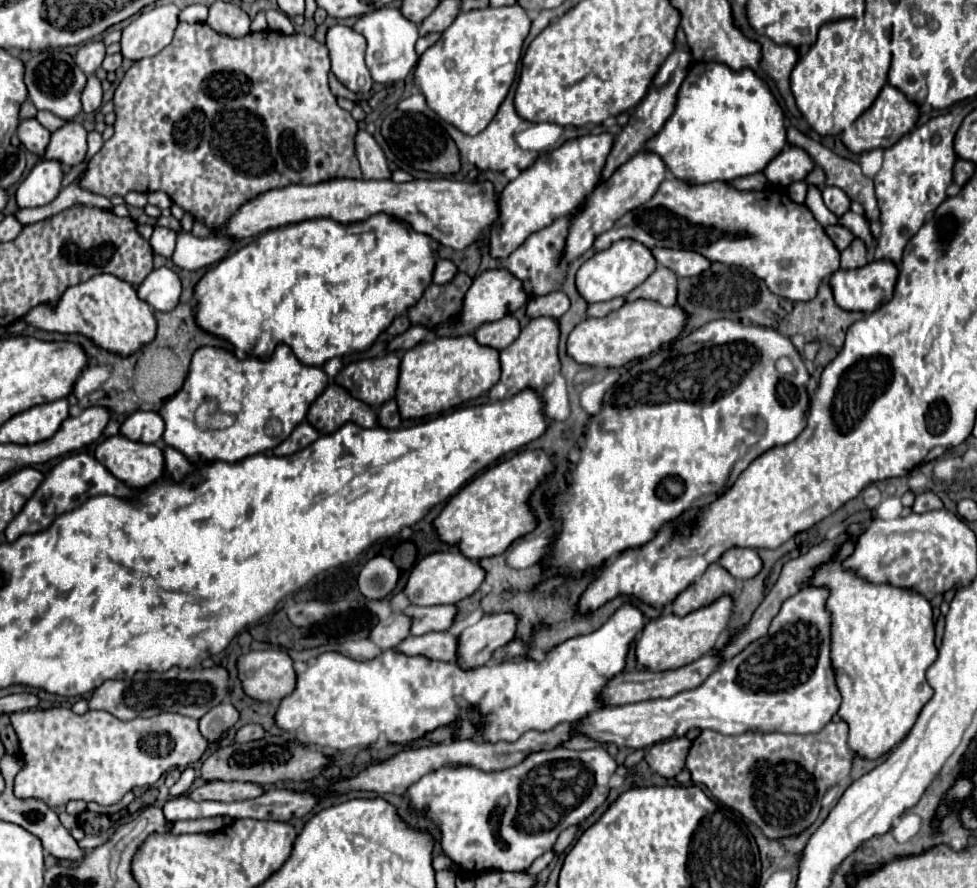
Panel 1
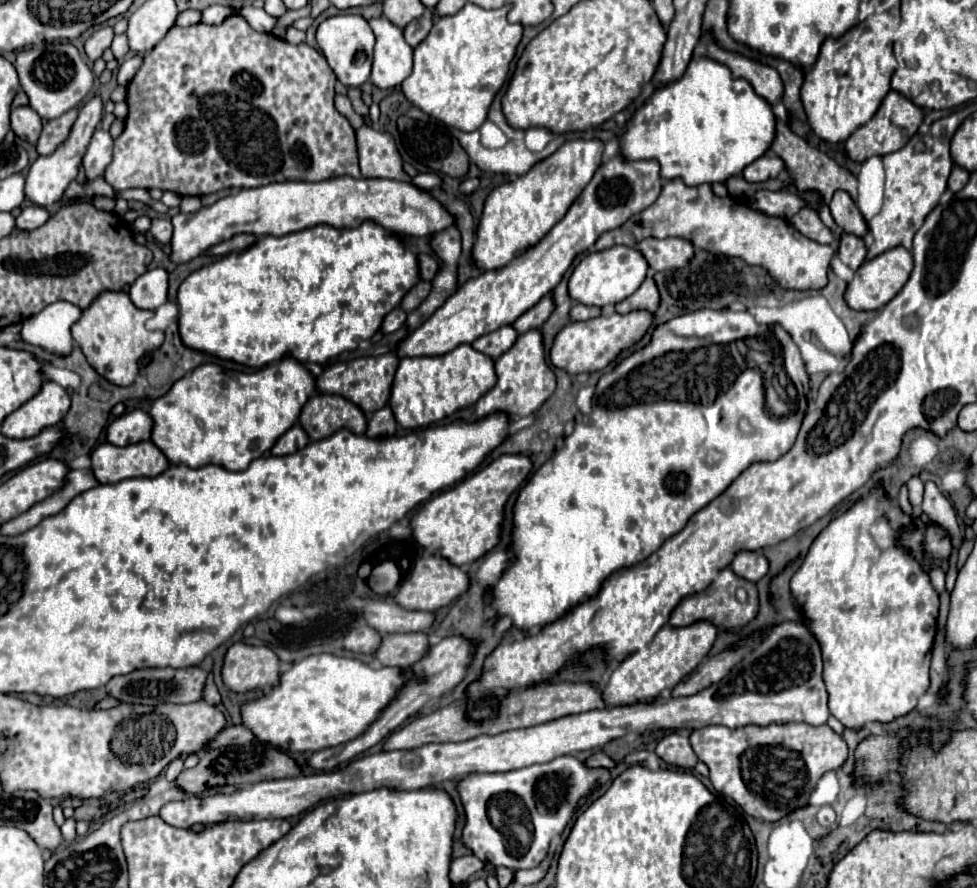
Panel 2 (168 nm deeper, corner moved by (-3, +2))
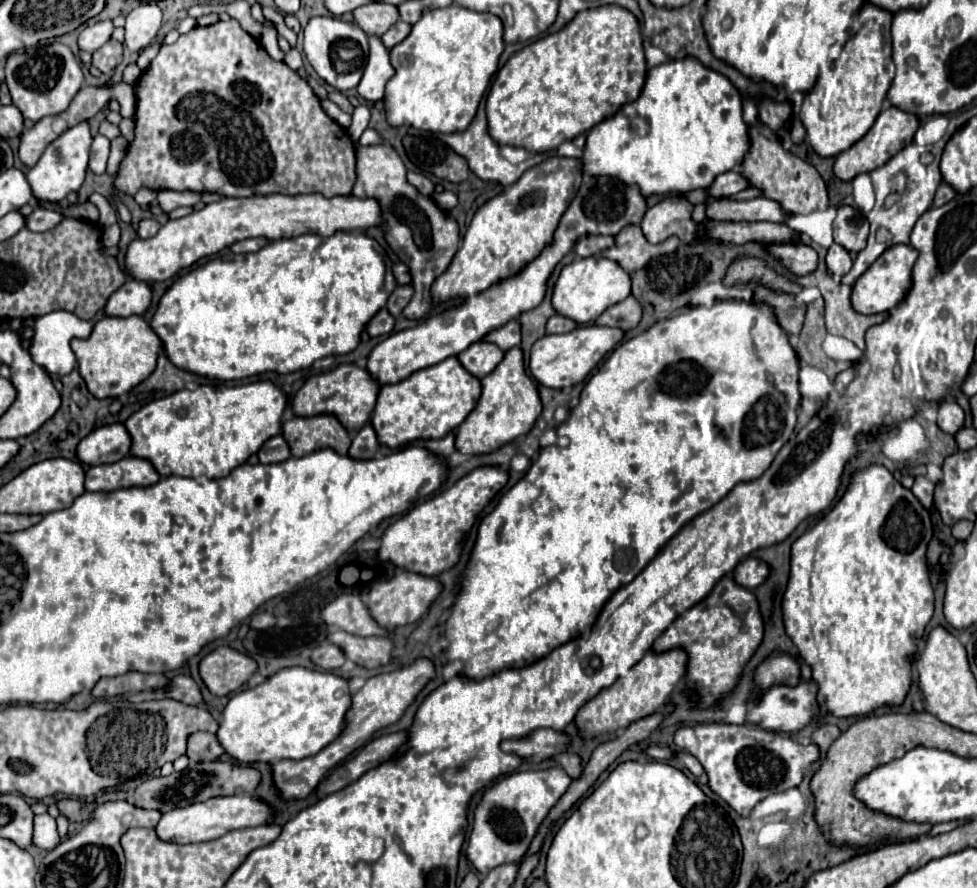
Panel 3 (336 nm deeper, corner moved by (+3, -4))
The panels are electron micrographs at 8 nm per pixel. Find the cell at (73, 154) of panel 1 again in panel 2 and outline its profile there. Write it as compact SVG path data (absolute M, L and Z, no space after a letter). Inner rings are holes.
M72 108L70 112L62 114L60 118L50 120L44 126L44 130L40 134L40 140L36 144L38 152L40 154L52 154L60 144L64 144L68 140L68 136L70 136L70 128L74 126L76 116L78 116L78 108Z

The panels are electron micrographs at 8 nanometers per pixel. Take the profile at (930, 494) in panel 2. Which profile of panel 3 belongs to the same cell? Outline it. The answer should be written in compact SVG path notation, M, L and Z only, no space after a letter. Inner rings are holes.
M916 476L916 482L912 486L914 496L926 506L932 506L932 496L934 496L934 482L930 482L926 476Z

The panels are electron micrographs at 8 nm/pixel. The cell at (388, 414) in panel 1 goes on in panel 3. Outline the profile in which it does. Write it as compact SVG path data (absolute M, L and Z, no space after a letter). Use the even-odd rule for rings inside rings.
M366 424L352 440L352 446L348 450L348 454L352 454L352 458L374 458L378 450L378 438L376 432L370 424Z

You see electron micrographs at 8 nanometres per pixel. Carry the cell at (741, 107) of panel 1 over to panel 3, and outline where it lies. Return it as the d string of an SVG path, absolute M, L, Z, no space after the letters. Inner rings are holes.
M680 58L648 70L640 96L588 132L580 160L584 174L612 176L624 184L638 184L644 196L652 196L708 188L718 174L738 166L746 152L748 124L742 120L740 92L726 76L708 70L704 64L696 62L696 58Z

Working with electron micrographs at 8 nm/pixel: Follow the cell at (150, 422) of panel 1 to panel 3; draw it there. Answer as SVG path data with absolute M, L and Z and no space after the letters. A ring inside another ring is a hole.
M108 424L92 430L86 438L80 440L76 448L78 462L86 466L112 464L128 456L130 436L122 424Z

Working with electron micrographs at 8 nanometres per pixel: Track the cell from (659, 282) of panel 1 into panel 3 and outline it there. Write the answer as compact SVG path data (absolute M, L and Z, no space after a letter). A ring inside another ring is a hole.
M628 296L626 300L610 306L600 318L594 320L596 326L612 326L620 330L632 330L638 326L642 318L642 308L634 296Z

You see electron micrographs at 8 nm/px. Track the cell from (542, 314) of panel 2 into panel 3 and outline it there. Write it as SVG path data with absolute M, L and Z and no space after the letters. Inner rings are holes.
M518 320L506 322L504 326L488 332L482 340L500 346L500 350L506 352L506 350L510 350L510 348L514 348L514 346L520 344L520 340L522 340L522 336L520 336L520 324L518 324Z

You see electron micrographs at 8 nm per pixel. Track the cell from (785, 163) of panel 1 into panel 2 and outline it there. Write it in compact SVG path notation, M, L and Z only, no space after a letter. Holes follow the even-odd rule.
M768 150L764 156L760 156L750 166L746 166L744 172L742 172L742 176L748 182L764 182L764 180L776 178L784 170L786 168L782 168L782 160L778 160L778 156L774 156L774 152Z

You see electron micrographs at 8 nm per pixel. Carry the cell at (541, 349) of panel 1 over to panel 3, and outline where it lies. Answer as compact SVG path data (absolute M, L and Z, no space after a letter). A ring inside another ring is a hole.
M512 348L504 354L504 360L488 376L480 380L482 396L476 408L456 430L456 450L462 454L488 454L514 438L528 434L536 418L542 412L542 402L532 378L524 370L524 358L520 348Z

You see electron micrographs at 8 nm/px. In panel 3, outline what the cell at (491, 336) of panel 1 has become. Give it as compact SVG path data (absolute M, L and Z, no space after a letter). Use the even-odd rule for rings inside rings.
M474 342L472 346L468 346L458 354L460 364L478 380L490 374L502 362L502 358L504 358L504 352L490 342Z

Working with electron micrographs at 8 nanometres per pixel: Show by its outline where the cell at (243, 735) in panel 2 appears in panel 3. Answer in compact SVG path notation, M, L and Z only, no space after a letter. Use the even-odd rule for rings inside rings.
M196 732L188 736L186 756L192 762L212 762L224 754L222 746L218 744L216 736L210 732Z

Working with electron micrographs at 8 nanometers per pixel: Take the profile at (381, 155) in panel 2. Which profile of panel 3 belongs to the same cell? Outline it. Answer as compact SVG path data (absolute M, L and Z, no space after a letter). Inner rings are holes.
M356 144L358 160L358 180L352 188L356 198L374 198L382 212L382 230L390 250L408 266L412 274L414 296L404 308L404 316L410 320L422 318L430 306L430 286L432 282L450 266L460 240L460 230L452 214L440 208L432 198L420 194L416 186L406 180L406 166L390 144L360 146Z

